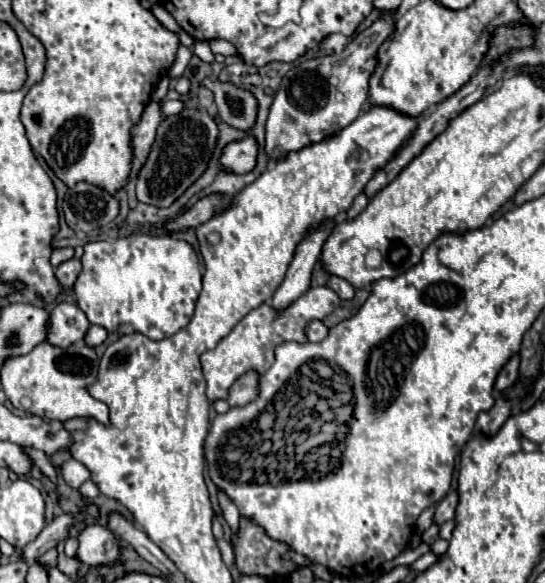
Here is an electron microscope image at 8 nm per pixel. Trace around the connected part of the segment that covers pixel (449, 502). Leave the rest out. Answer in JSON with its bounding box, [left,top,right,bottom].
[433,492,457,526]

